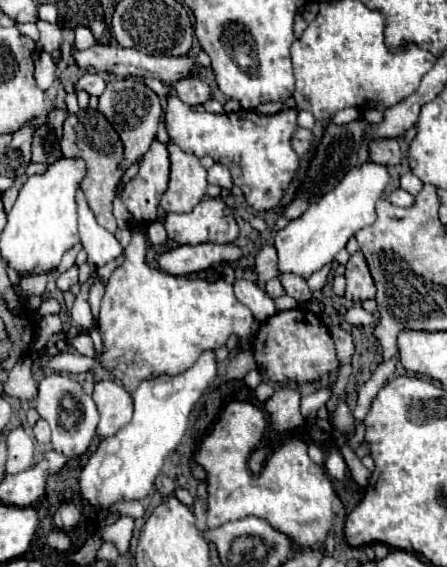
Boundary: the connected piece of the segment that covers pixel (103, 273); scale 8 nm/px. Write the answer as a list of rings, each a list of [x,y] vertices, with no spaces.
[[[116,258],[116,260],[110,260],[108,264],[104,264],[102,268],[98,268],[96,270],[96,274],[98,274],[98,278],[100,278],[100,282],[106,286],[106,282],[108,282],[108,278],[110,278],[110,274],[116,270],[116,266],[120,266],[122,264],[122,258]]]

